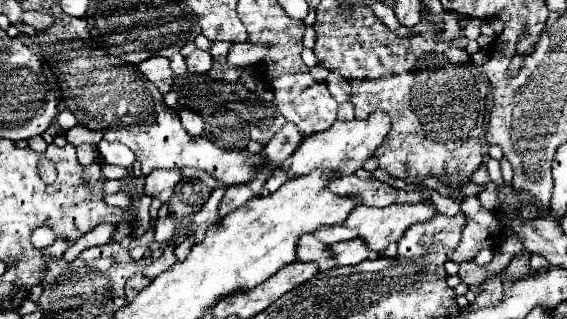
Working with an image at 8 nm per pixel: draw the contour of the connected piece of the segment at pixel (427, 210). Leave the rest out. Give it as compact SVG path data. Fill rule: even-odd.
M420 202L420 204L390 204L390 206L386 206L386 208L356 206L356 208L348 214L346 224L342 224L342 226L350 228L350 230L356 230L358 236L362 238L362 242L366 242L366 246L368 246L374 254L382 256L384 250L386 250L386 246L388 246L390 242L398 242L398 240L404 236L404 232L406 232L412 224L416 224L416 222L426 222L426 220L430 220L434 214L436 214L436 208L434 208L430 202Z

